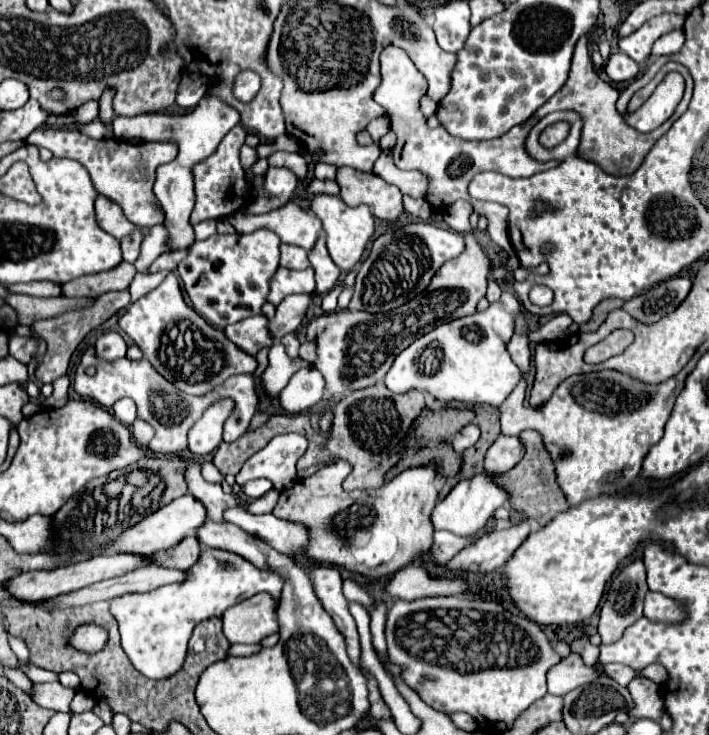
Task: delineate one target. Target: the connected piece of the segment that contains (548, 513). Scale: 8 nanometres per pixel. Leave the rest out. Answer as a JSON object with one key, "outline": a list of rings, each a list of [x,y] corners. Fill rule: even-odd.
{"outline":[[[528,429],[520,433],[520,441],[524,445],[524,457],[518,465],[514,465],[508,473],[496,477],[494,481],[508,491],[510,495],[510,507],[514,511],[518,511],[520,515],[538,521],[540,525],[546,525],[552,517],[556,517],[558,513],[566,511],[570,505],[566,501],[566,497],[560,493],[560,487],[556,483],[556,473],[554,473],[554,465],[550,461],[550,455],[546,453],[544,445],[542,445],[542,437]]]}

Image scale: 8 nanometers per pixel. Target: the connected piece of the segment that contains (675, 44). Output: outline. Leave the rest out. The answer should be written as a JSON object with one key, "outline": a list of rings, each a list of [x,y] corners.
{"outline":[[[670,31],[666,35],[662,35],[660,39],[656,39],[654,47],[652,47],[652,55],[658,57],[658,55],[674,55],[682,49],[684,45],[684,31]]]}

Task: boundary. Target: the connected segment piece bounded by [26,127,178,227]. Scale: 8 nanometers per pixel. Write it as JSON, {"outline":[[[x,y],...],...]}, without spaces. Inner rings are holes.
{"outline":[[[38,127],[30,137],[28,145],[40,145],[54,153],[54,157],[68,157],[82,163],[94,183],[94,189],[118,203],[126,215],[136,225],[154,227],[164,223],[164,211],[158,207],[158,199],[152,191],[158,165],[170,163],[176,157],[176,145],[172,143],[150,143],[150,141],[124,141],[124,139],[90,139],[76,129],[52,129]]]}

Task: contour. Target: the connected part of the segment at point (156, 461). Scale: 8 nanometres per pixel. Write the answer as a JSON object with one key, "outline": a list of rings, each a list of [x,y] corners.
{"outline":[[[154,457],[154,459],[148,459],[142,467],[138,465],[138,469],[156,469],[158,475],[162,477],[166,489],[162,493],[162,499],[160,499],[160,505],[166,505],[170,503],[172,499],[176,497],[182,497],[186,491],[188,491],[188,485],[184,481],[184,471],[186,471],[186,465],[180,461],[180,459],[164,459],[164,457]]]}

